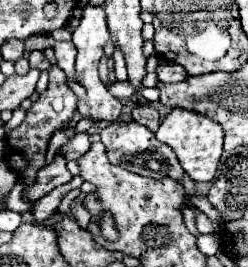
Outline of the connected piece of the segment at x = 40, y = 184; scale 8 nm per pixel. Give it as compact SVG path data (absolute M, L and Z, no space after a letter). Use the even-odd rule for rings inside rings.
M55 156L55 160L49 164L49 166L43 166L39 172L37 172L37 178L33 182L33 186L25 192L25 196L31 200L31 202L37 202L41 200L45 194L49 194L53 188L57 186L63 186L71 180L71 172L67 170L67 160L63 156Z

